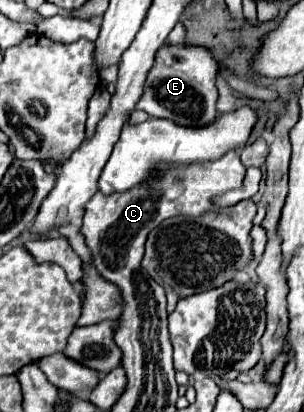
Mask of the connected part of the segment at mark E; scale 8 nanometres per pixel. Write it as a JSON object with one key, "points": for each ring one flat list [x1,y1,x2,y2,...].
{"points":[[163,45,157,55,155,55,155,63,147,75,145,81,145,89,143,89,143,97,137,101,135,109,145,109,151,117,167,117,173,121,179,121,179,125,191,125,191,123,199,123,205,125,207,121,213,121,217,117,217,109,215,109,215,101,217,101,217,61,213,59,213,55,209,53,209,49,197,47,193,49,191,45]]}

